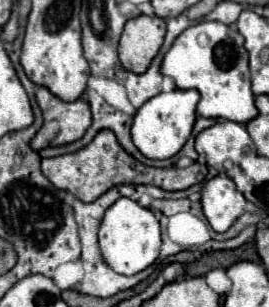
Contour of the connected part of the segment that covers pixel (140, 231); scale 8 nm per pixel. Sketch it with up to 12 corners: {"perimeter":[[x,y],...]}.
{"perimeter":[[121,197],[99,229],[103,259],[135,275],[159,257],[159,219]]}

